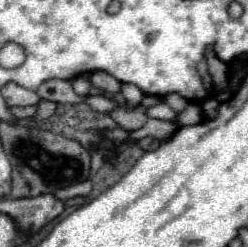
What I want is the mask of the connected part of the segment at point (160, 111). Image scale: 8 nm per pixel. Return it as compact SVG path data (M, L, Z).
M158 102L156 106L150 106L148 116L158 118L158 120L166 120L166 122L174 122L174 124L178 122L178 114L166 102Z

